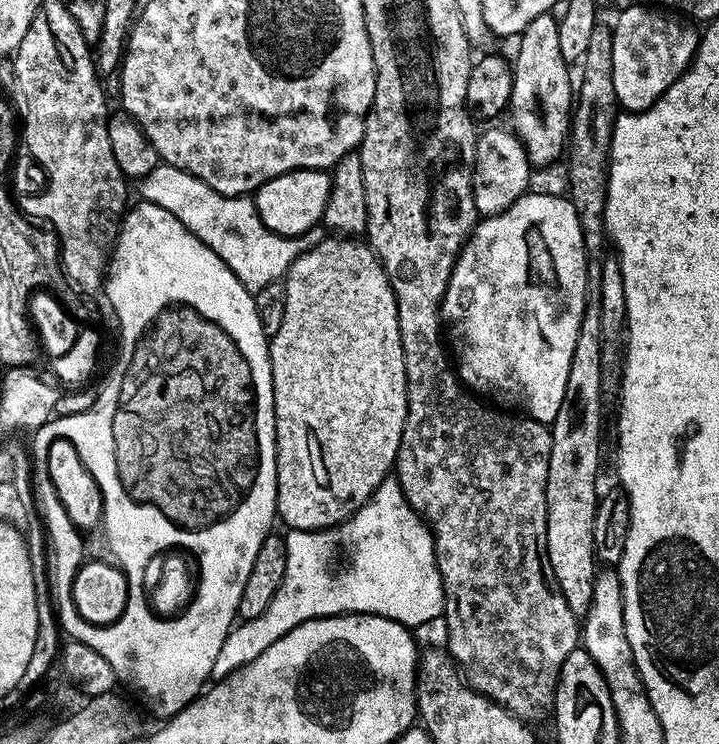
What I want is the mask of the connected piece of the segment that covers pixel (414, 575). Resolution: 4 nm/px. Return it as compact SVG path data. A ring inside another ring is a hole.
M395 478L383 480L370 499L343 524L335 528L325 528L322 532L293 528L284 536L284 541L286 578L282 578L282 586L278 586L274 602L270 602L270 606L266 606L266 610L258 614L258 618L237 623L229 630L228 637L222 642L222 650L218 650L218 658L214 658L214 670L211 674L213 681L224 680L234 670L246 666L246 662L254 662L254 658L258 658L258 654L262 654L266 646L278 642L282 634L314 618L365 612L371 616L390 618L409 630L416 630L419 624L441 619L444 610L444 587L436 565L436 544L432 541L432 530L412 509L406 494L402 494L399 480ZM340 544L348 548L348 556L352 561L341 572L332 572L332 559L335 558Z

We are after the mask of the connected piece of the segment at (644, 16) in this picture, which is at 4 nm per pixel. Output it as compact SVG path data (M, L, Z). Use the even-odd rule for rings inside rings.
M640 2L615 18L612 41L616 102L621 109L645 112L688 69L696 56L701 33L691 19L660 6L643 8Z

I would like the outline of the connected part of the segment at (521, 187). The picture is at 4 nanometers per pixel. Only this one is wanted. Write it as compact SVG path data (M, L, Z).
M488 126L488 128L479 133L476 137L476 153L470 165L470 175L472 178L472 193L474 194L474 206L477 213L481 217L493 216L502 210L506 210L519 196L525 195L529 191L528 172L530 173L530 165L528 163L528 155L524 153L524 146L520 143L518 137L515 136L507 127L492 128L496 126Z

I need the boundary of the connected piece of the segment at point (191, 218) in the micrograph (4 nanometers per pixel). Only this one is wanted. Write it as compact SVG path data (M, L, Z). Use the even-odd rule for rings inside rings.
M163 162L144 176L138 188L147 203L170 211L207 248L214 250L244 284L244 288L253 294L262 286L283 279L297 257L326 238L326 230L320 224L311 228L308 241L305 235L276 235L259 218L255 201L251 197L220 195L201 179Z

